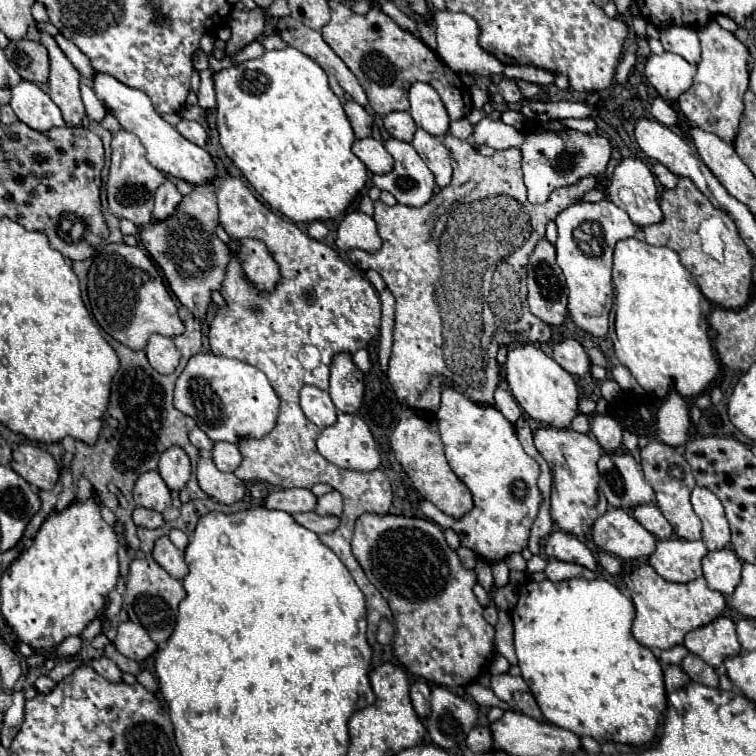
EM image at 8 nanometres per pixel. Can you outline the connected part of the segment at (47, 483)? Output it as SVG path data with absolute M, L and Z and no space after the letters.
M21 444L13 452L11 468L39 490L51 490L59 478L59 466L53 456L33 444Z

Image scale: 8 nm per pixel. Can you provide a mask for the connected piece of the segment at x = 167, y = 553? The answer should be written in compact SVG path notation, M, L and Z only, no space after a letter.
M161 536L155 542L153 558L175 580L181 580L187 574L187 564L183 560L183 552L179 548L175 548L175 544L171 544L171 540L167 536Z

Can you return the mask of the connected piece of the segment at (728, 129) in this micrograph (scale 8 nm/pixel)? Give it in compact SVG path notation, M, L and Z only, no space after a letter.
M711 20L705 28L699 30L699 40L703 52L701 62L697 66L697 76L689 92L679 96L679 108L695 126L719 136L723 142L733 146L735 136L739 132L739 120L745 108L743 94L749 88L749 50L731 32L723 30L715 20Z

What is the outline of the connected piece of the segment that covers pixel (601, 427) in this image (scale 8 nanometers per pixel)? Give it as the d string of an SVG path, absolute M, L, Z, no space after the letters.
M597 414L593 418L591 432L605 452L615 452L621 448L621 426L611 416Z

